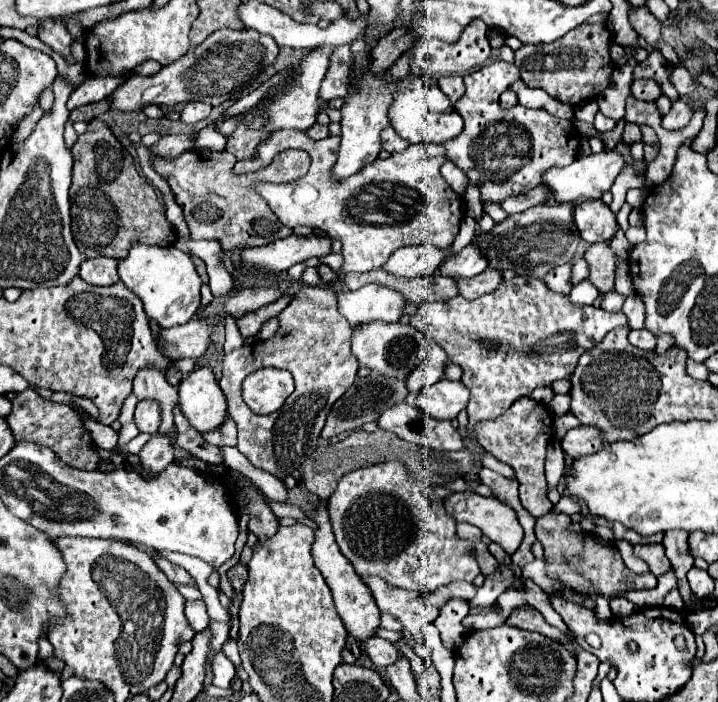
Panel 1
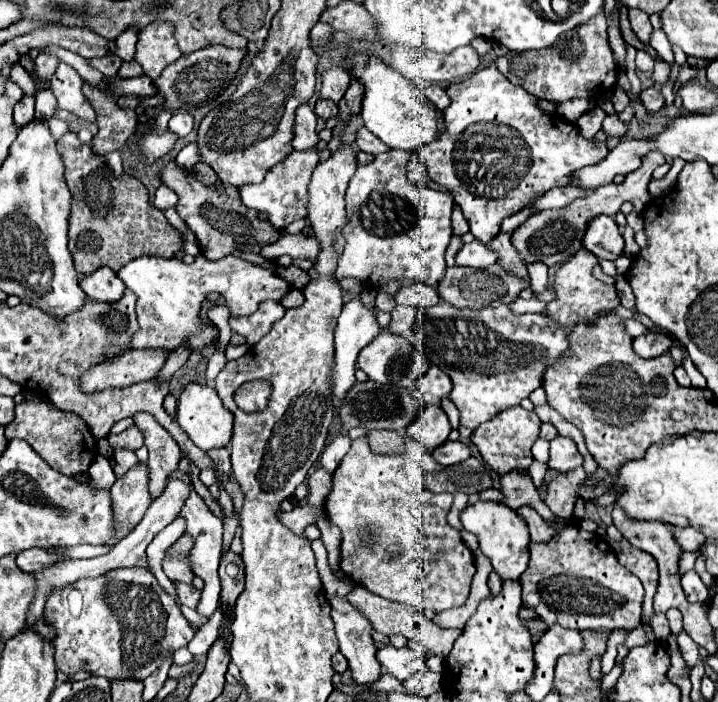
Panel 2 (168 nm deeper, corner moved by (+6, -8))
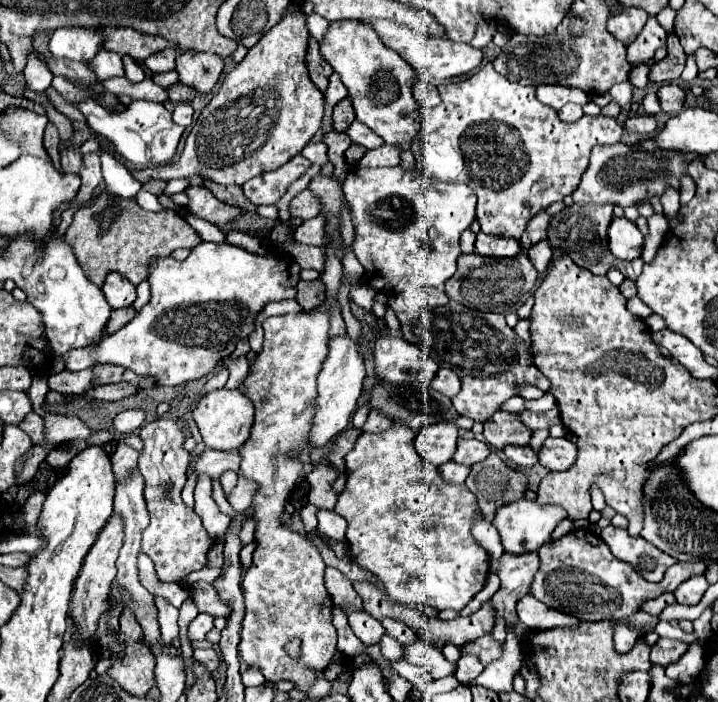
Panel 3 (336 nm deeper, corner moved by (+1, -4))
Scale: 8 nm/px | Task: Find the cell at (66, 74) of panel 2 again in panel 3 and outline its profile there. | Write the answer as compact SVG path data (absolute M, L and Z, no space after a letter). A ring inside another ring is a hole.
M92 98L80 100L74 104L88 120L88 126L104 136L106 140L110 140L116 150L134 166L162 166L168 164L172 160L172 156L176 154L178 142L184 134L184 128L174 124L172 114L164 108L164 104L156 104L156 102L144 102L144 100L136 100L132 102L124 112L116 112L116 116L112 116L110 112L106 112L98 102L94 102Z

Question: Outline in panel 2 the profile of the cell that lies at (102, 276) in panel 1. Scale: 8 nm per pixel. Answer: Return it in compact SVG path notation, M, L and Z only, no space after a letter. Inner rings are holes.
M107 266L99 268L91 276L85 276L81 280L81 288L91 300L97 300L97 302L117 302L125 292L125 284Z

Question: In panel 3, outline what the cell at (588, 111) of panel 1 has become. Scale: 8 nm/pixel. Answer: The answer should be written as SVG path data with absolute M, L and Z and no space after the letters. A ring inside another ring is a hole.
M538 86L536 88L536 96L540 102L552 106L554 110L560 110L564 104L574 102L584 106L586 102L590 102L590 96L578 88L568 88L568 86Z

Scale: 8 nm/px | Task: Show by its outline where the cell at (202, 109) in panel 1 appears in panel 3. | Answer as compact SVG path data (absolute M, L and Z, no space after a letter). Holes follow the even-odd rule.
M182 102L174 108L174 122L184 126L184 128L188 128L192 124L192 116L194 116L194 110L188 102Z

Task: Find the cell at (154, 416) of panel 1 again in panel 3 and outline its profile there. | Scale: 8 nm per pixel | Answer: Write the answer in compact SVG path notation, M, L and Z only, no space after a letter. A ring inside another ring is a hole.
M120 442L118 448L116 448L116 454L110 458L112 460L112 468L114 468L114 474L116 474L116 480L122 480L126 478L126 472L130 472L136 462L138 462L138 450L134 450L132 446Z

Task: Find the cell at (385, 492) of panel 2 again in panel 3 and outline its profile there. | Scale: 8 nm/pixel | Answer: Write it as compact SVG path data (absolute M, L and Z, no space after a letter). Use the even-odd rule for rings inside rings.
M394 424L380 434L362 432L354 448L344 456L348 482L334 510L348 522L346 540L350 544L350 560L372 572L394 602L432 606L438 610L462 610L482 590L490 568L486 550L480 548L470 534L478 506L470 490L446 484L438 476L438 470L418 456L414 436L416 434L402 424Z

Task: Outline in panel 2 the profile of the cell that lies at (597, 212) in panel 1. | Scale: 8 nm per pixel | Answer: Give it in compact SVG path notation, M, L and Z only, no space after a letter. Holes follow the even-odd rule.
M597 216L589 222L583 244L599 260L617 260L625 252L625 240L611 216Z

